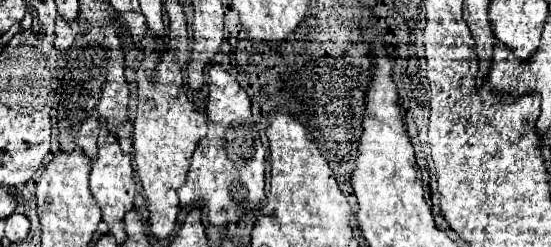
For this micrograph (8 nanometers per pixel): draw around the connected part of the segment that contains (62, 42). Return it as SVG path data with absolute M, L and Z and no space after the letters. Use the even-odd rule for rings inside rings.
M58 17L58 21L56 21L54 47L56 47L56 49L68 49L68 47L72 45L76 33L78 33L78 25L76 25L76 23L66 23L66 25L64 25L62 17Z

